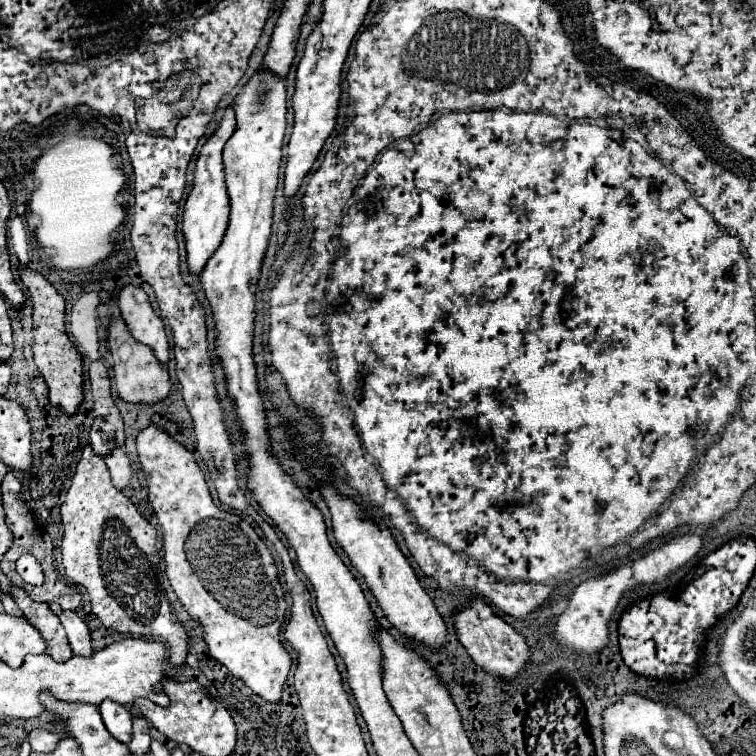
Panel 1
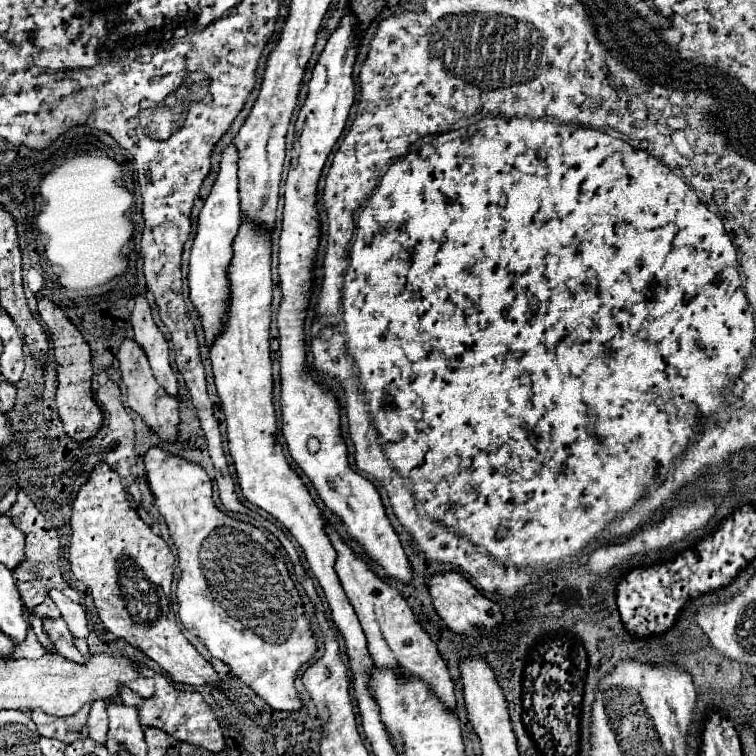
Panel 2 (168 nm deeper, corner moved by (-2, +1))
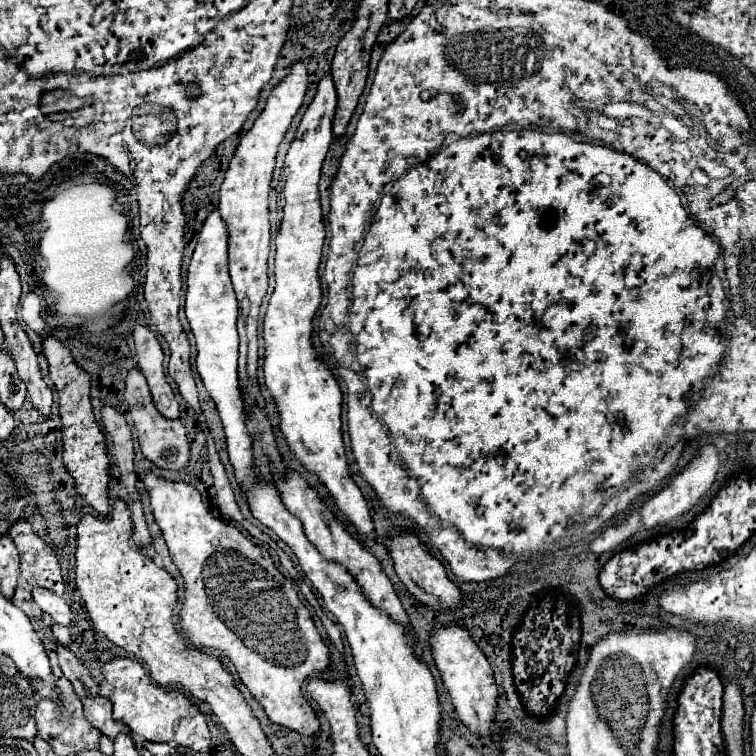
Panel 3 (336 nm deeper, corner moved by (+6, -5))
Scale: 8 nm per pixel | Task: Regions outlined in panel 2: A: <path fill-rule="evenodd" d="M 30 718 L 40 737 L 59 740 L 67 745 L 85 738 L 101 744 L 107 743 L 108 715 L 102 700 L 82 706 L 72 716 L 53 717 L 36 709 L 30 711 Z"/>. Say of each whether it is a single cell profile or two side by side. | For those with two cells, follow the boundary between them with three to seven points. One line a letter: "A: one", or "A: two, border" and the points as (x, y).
A: two, border (90, 705), (85, 719), (88, 737)

